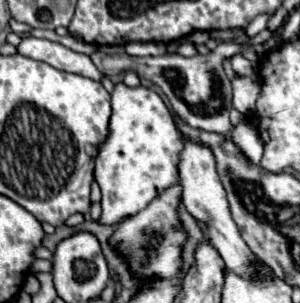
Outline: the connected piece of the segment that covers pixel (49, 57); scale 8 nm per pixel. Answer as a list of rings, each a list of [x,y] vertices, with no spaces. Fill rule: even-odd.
[[[24,36],[22,42],[16,46],[16,50],[22,56],[46,62],[46,64],[58,68],[58,70],[64,70],[64,72],[82,74],[82,76],[88,76],[92,80],[102,78],[102,74],[98,72],[98,68],[90,60],[90,56],[72,52],[72,50],[64,48],[62,44],[58,44],[58,42],[50,42],[50,40],[34,38],[34,36]]]

